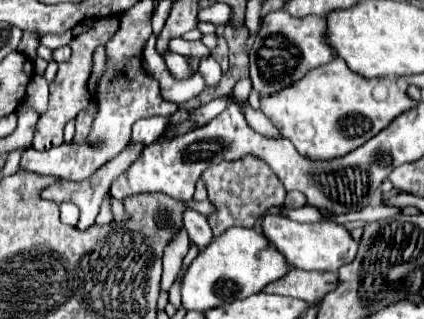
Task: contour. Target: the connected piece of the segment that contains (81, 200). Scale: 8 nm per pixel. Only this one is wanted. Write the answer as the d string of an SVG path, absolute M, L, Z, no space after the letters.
M128 144L118 154L118 158L106 162L90 178L86 178L82 182L62 180L58 184L52 184L52 186L44 188L40 196L44 200L52 200L52 202L72 200L80 208L78 228L86 230L86 228L90 228L94 224L94 220L96 220L96 216L100 212L100 204L102 204L104 196L108 194L108 188L110 188L112 180L116 176L120 176L138 158L142 148L144 148L142 144Z

